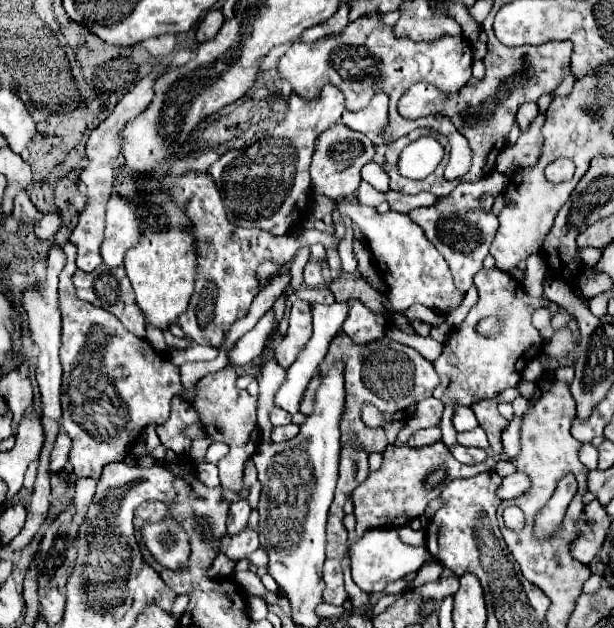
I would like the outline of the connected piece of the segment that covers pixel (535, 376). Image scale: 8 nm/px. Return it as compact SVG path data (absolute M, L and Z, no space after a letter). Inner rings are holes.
M536 358L536 360L532 360L526 368L524 368L524 372L522 372L522 378L524 380L540 380L540 374L542 374L542 364L540 364L540 358Z

